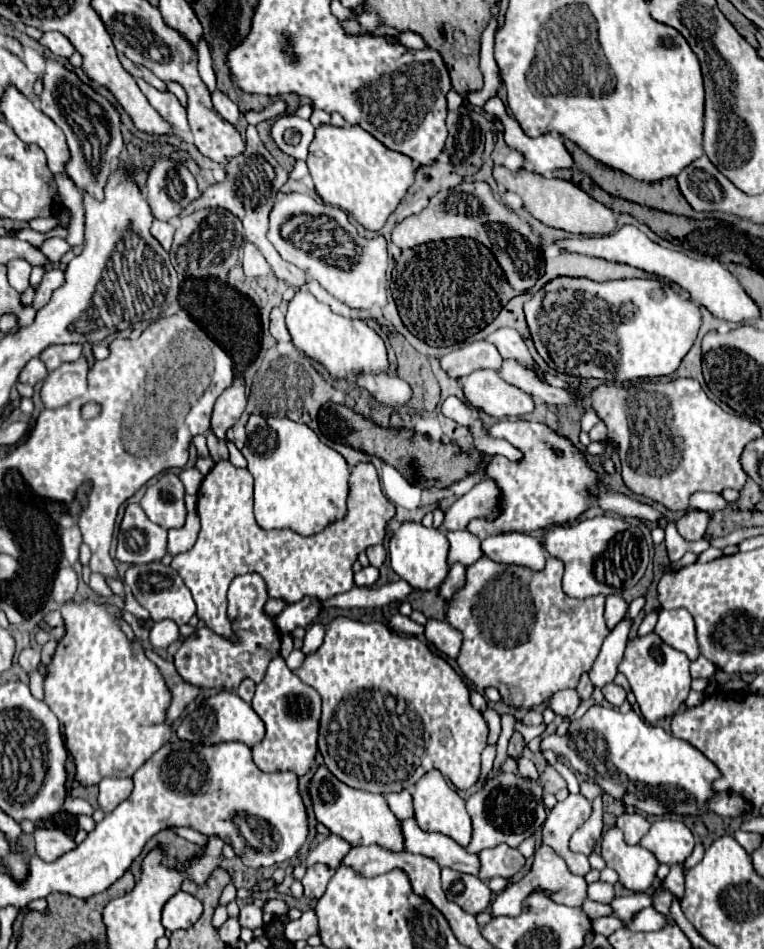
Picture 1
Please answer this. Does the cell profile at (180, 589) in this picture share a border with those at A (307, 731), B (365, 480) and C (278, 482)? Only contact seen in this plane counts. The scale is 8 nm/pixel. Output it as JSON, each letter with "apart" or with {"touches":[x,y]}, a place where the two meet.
{"A":"apart","B":{"touches":[185,586]},"C":"apart"}

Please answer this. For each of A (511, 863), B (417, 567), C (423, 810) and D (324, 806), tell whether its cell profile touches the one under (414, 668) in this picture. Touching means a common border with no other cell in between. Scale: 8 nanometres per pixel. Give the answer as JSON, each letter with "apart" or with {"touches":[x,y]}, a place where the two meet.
{"A":"apart","B":"apart","C":{"touches":[441,774]},"D":{"touches":[352,786]}}

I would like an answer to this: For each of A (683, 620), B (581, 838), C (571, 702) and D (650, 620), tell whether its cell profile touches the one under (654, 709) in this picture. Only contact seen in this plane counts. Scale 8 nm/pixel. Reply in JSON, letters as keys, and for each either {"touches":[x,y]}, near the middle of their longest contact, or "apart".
{"A":{"touches":[672,646]},"B":"apart","C":"apart","D":{"touches":[645,635]}}

